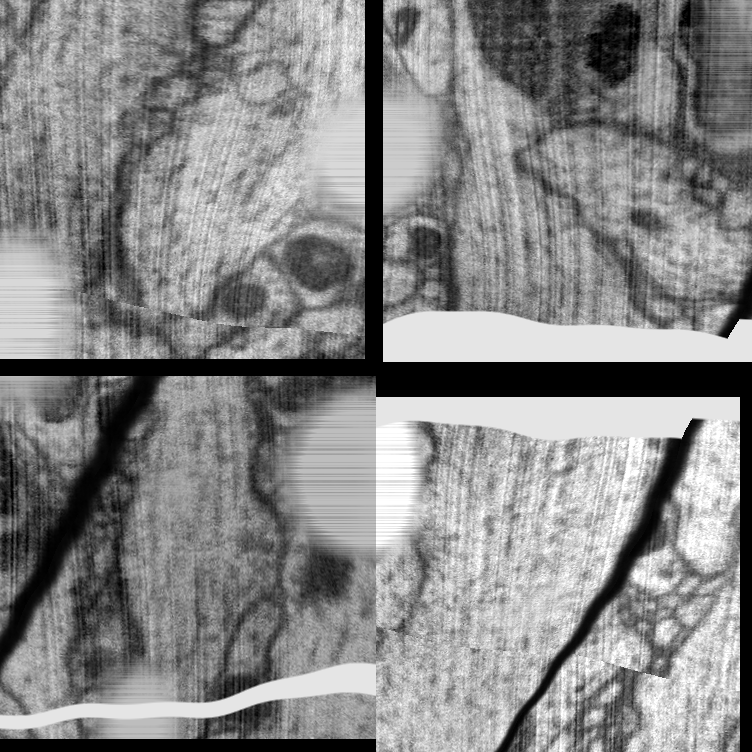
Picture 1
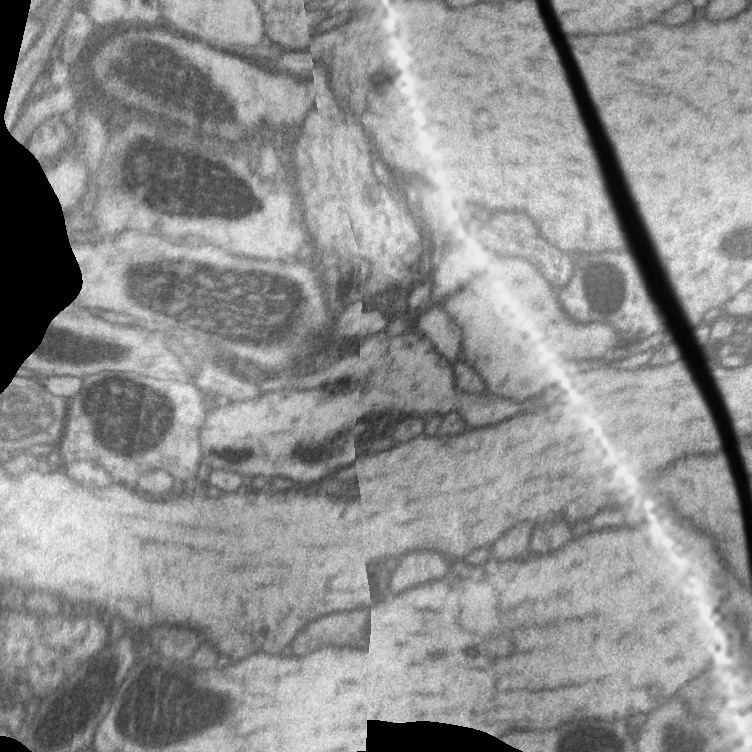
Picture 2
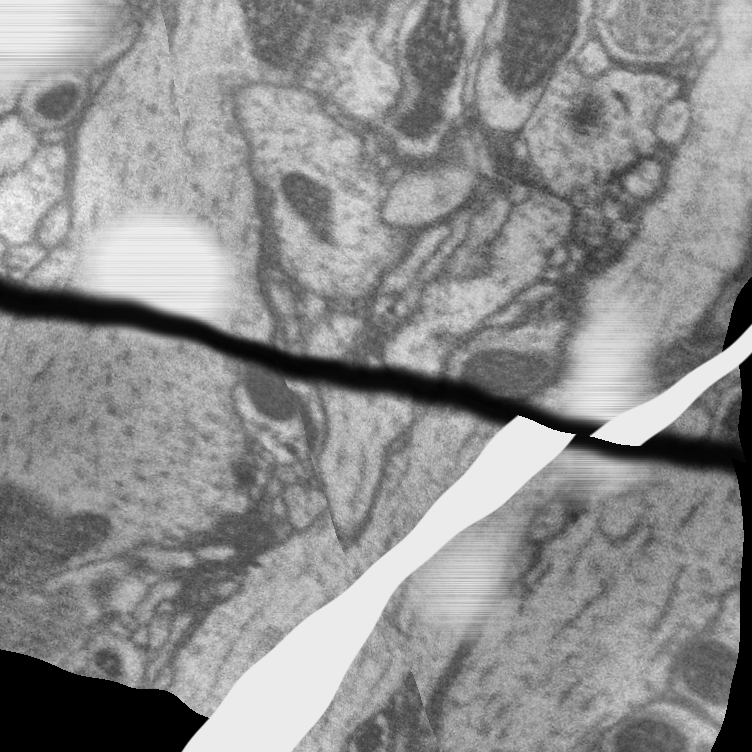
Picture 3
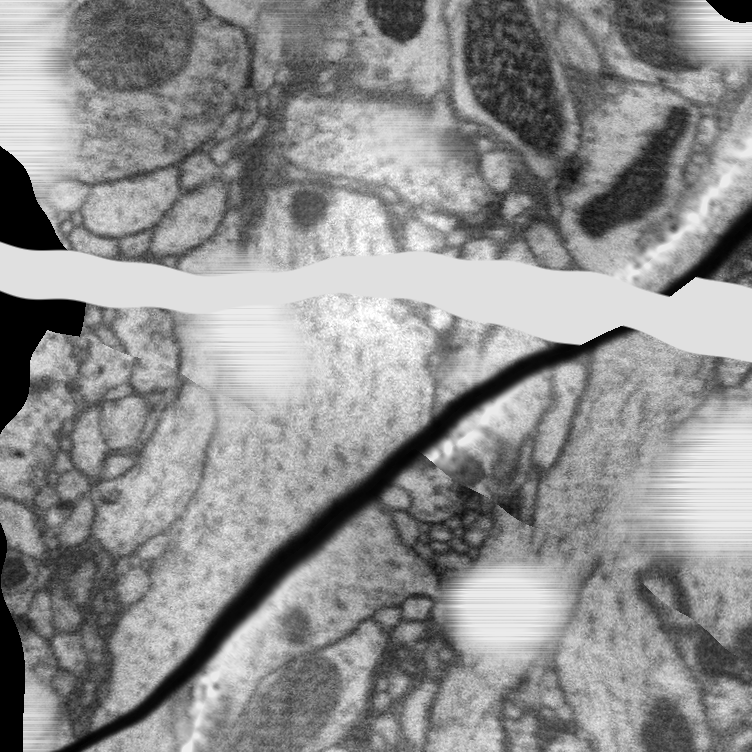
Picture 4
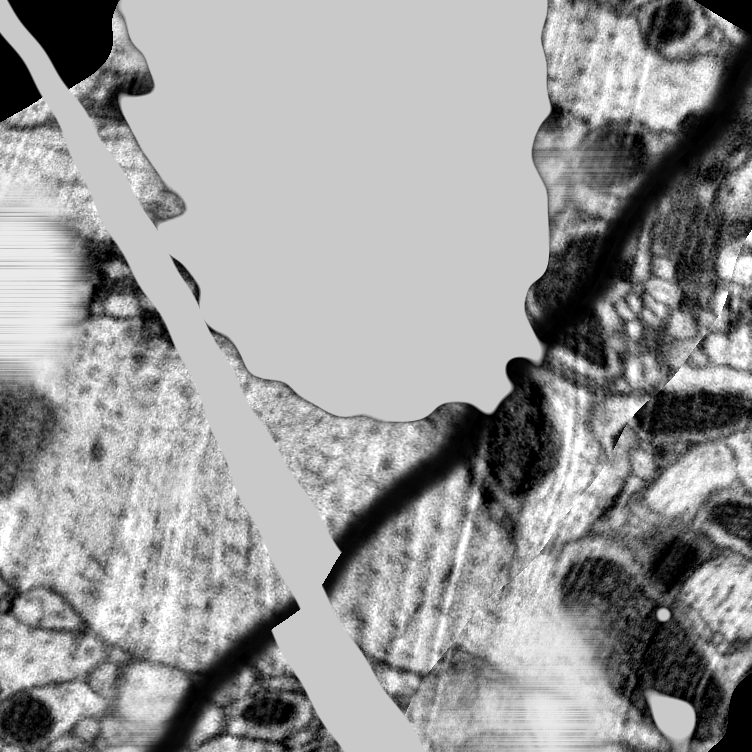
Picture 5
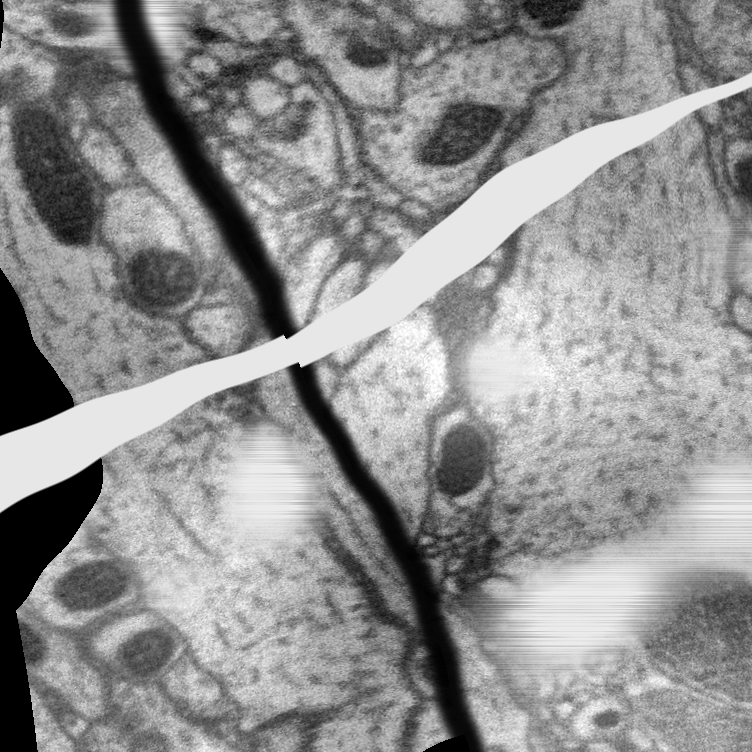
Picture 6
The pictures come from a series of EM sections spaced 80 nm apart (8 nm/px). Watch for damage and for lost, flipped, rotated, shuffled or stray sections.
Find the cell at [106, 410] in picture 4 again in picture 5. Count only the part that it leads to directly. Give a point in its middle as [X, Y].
[151, 693]

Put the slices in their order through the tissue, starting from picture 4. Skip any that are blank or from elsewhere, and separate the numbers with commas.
4, 2, 1, 3, 6, 5

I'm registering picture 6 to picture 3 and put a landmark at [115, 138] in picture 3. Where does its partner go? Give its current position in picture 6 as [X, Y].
[683, 202]

